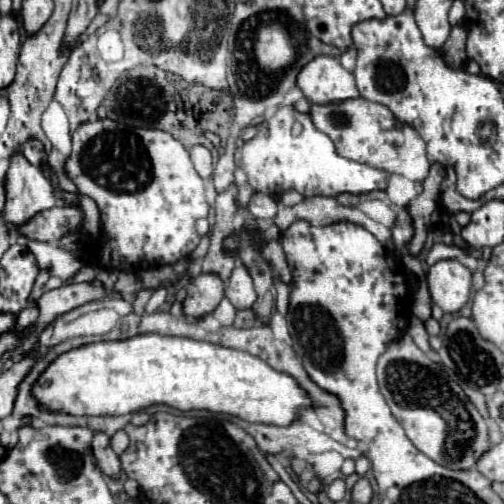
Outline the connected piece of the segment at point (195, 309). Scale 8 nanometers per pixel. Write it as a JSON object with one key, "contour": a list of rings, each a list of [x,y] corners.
{"contour":[[[199,274],[187,286],[187,298],[183,300],[183,312],[185,316],[201,318],[213,312],[223,296],[225,296],[223,280],[217,274]]]}

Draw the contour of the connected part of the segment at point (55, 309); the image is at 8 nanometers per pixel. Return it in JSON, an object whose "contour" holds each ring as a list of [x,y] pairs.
{"contour":[[[67,284],[57,290],[47,290],[47,296],[39,300],[39,308],[43,308],[43,316],[39,316],[37,328],[43,330],[49,322],[59,318],[61,314],[103,296],[105,288],[95,284]]]}

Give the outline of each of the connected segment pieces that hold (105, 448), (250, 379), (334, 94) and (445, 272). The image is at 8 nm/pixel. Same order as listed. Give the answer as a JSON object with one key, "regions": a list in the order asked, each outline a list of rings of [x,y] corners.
{"regions":[[[[95,432],[91,448],[93,448],[95,460],[97,460],[99,468],[103,470],[103,474],[107,474],[111,478],[119,478],[121,464],[119,464],[119,456],[109,446],[109,436],[105,436],[103,432]]],[[[139,334],[127,340],[95,342],[69,350],[51,362],[43,376],[39,376],[39,384],[35,384],[35,396],[39,396],[39,400],[51,408],[51,412],[71,412],[73,416],[119,416],[139,412],[151,404],[167,404],[181,412],[209,410],[231,414],[245,422],[273,426],[289,426],[301,416],[303,410],[315,408],[313,398],[293,376],[273,370],[267,362],[249,352],[161,334]]],[[[333,56],[313,58],[299,72],[297,86],[311,104],[333,104],[359,96],[353,74]]],[[[441,260],[427,272],[433,302],[447,314],[461,310],[469,300],[471,272],[459,260]]]]}

